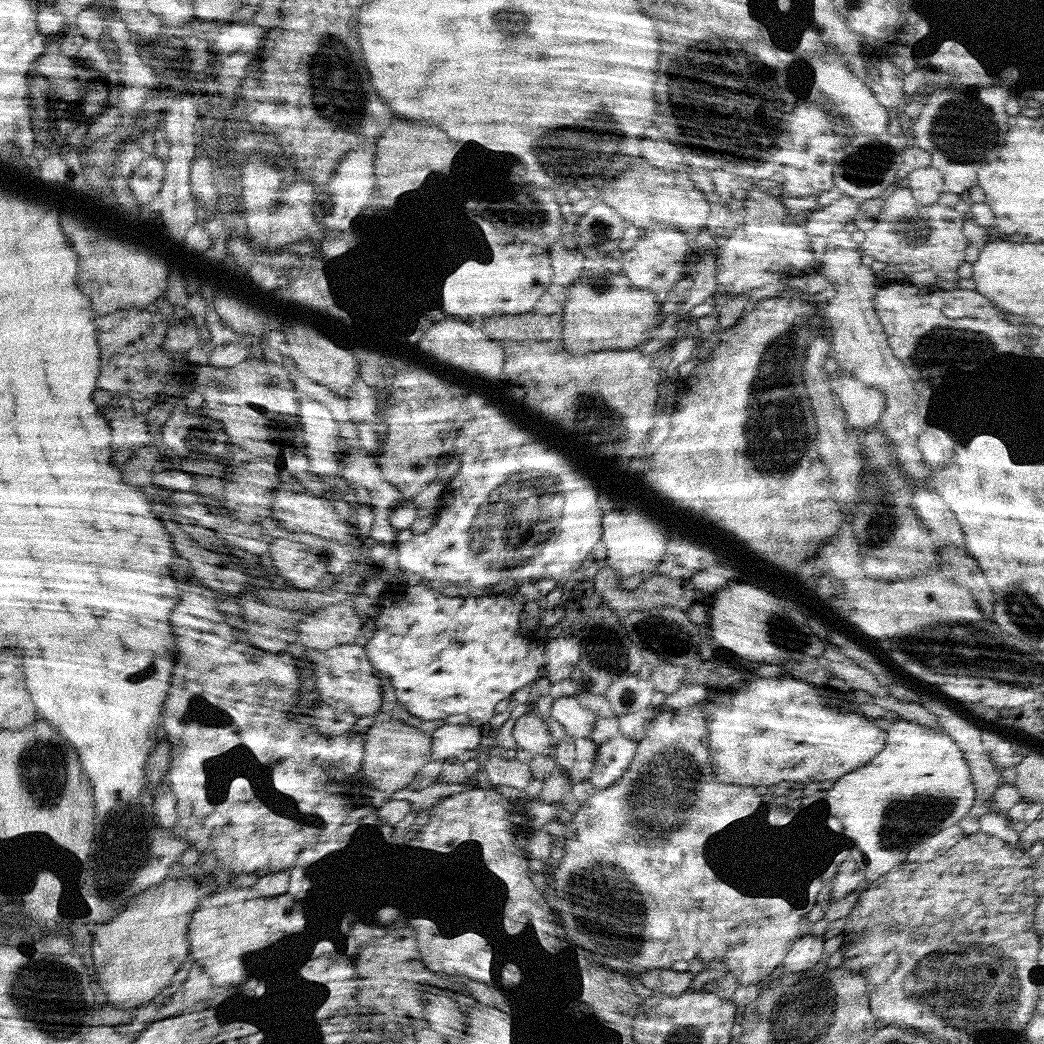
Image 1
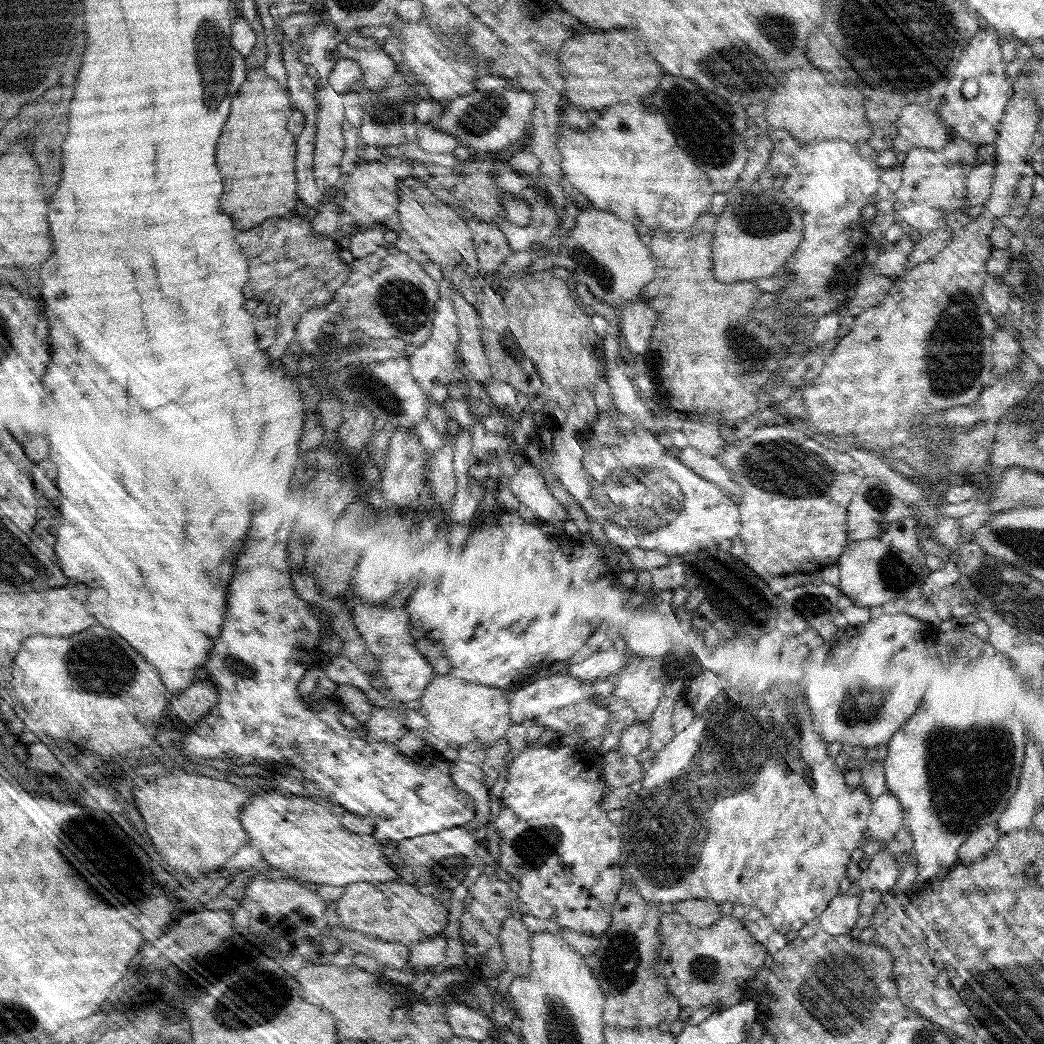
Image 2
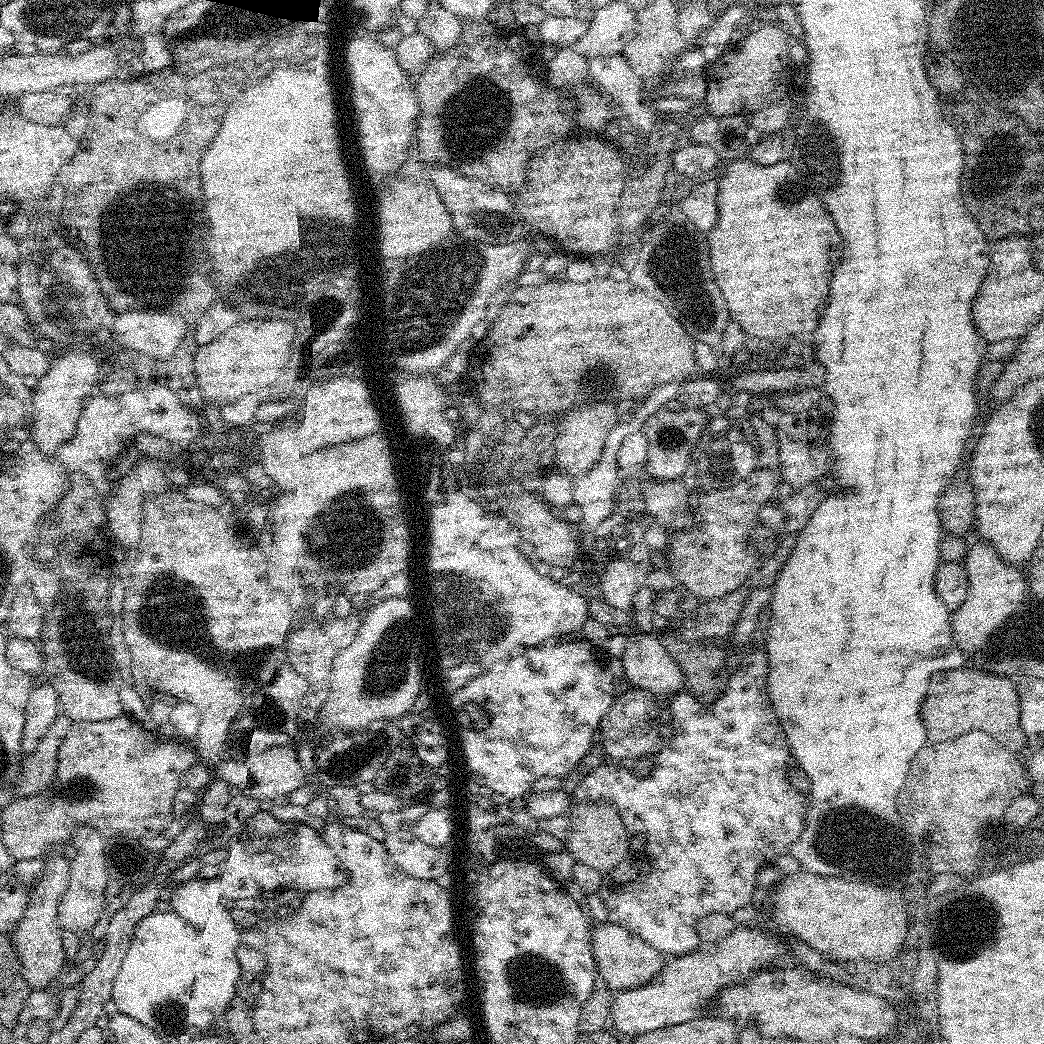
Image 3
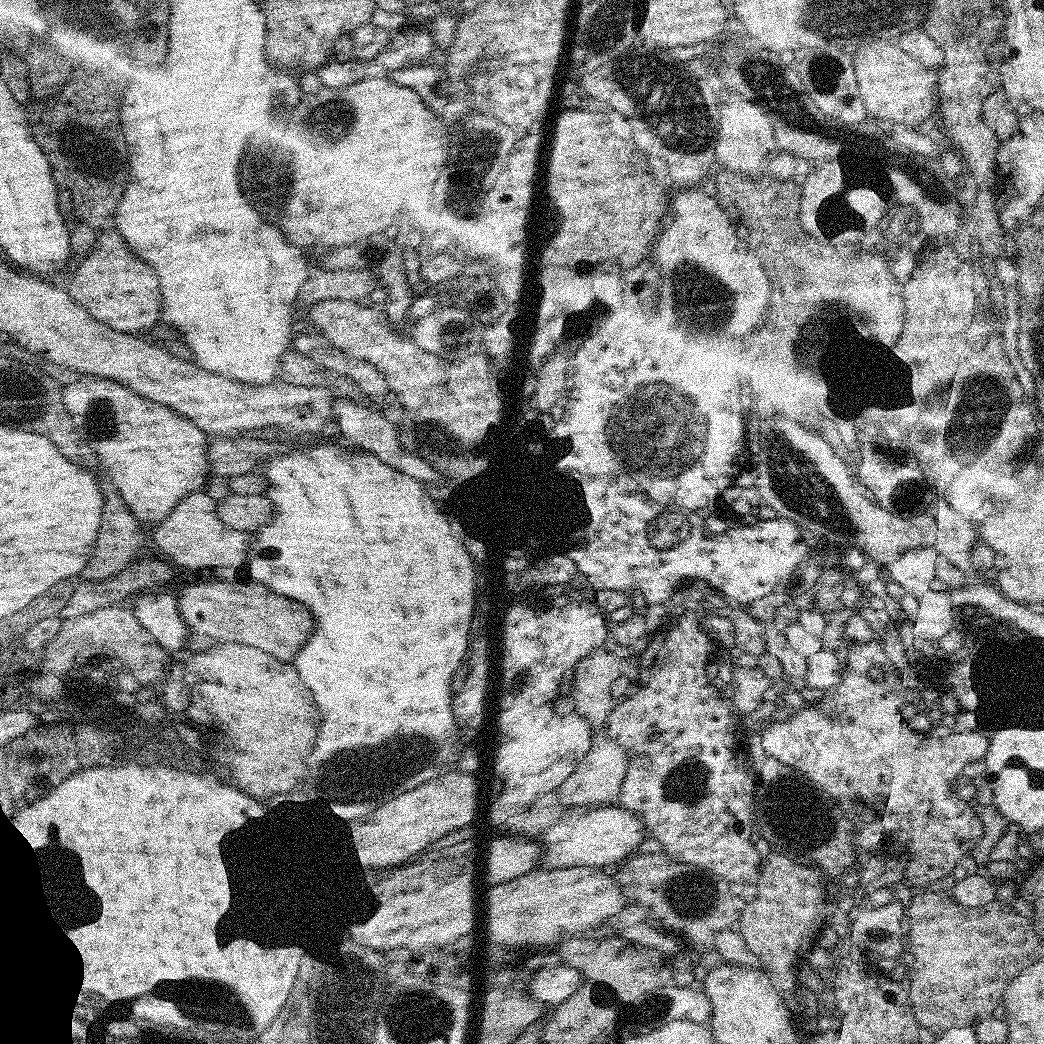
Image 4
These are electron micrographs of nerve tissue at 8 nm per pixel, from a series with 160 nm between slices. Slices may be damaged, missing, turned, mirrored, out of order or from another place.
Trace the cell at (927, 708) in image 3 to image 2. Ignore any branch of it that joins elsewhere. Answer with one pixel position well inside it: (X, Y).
(61, 612)

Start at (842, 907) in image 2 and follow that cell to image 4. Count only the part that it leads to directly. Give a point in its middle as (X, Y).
(974, 891)

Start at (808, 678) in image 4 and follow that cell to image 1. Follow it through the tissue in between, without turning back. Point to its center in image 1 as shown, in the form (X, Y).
(611, 759)

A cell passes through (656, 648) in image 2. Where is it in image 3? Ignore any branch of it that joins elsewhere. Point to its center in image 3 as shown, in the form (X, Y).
(435, 829)

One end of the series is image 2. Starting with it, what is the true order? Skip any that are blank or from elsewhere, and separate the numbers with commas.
2, 1, 3, 4

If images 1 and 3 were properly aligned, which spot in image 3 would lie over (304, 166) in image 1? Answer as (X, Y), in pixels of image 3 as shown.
(528, 186)

